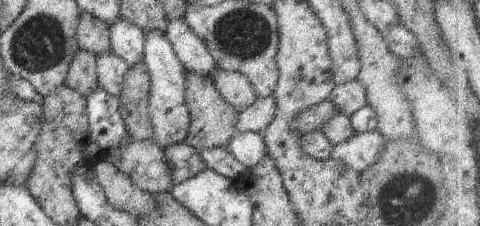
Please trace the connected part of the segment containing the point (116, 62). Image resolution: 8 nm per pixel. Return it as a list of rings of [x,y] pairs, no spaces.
[[[103,52],[95,57],[97,83],[110,96],[118,98],[129,66],[113,52]]]

